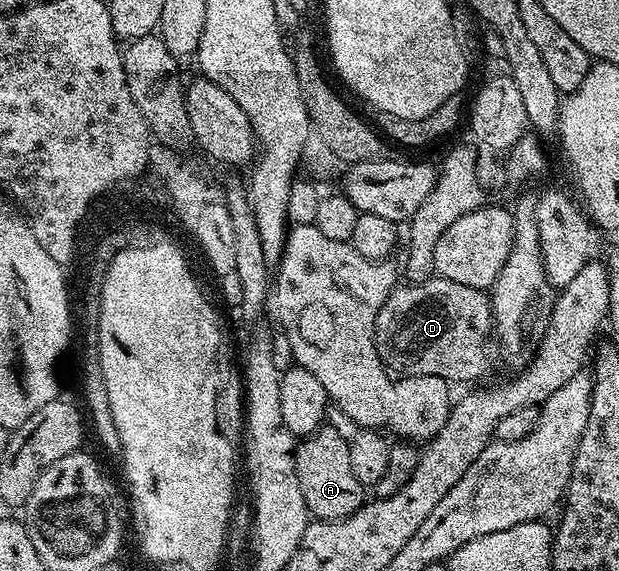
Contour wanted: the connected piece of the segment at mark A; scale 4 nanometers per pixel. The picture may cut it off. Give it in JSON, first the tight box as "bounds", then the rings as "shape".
{"bounds":[294,425,367,523],"shape":[[[323,425],[305,436],[294,448],[300,493],[304,497],[307,512],[315,520],[335,523],[337,519],[347,519],[367,502],[367,492],[362,483],[356,481],[356,473],[352,473],[352,461],[348,457],[349,448],[349,439],[340,437],[340,433],[336,433],[336,429],[329,425]]]}

